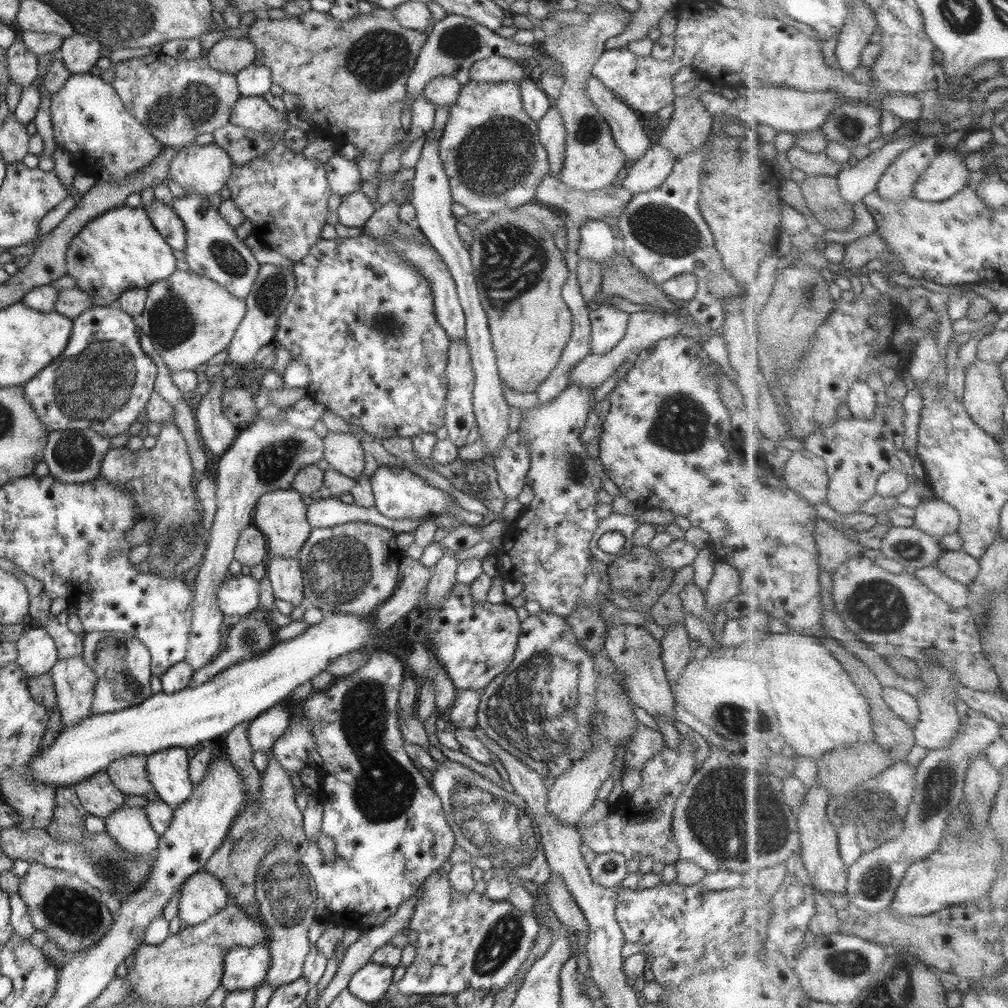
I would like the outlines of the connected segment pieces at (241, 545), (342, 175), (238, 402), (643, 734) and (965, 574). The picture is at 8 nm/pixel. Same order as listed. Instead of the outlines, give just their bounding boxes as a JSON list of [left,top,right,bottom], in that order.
[[234,524,267,567],[324,154,362,197],[220,388,259,427],[624,723,666,771],[938,549,983,586]]

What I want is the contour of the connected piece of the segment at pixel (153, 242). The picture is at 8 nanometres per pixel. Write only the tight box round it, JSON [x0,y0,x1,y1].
[66,205,176,307]

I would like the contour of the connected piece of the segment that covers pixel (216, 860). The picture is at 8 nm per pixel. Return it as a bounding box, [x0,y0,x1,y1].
[203,751,306,922]

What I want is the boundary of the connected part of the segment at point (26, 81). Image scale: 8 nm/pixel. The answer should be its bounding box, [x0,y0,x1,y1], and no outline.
[5,38,37,90]

